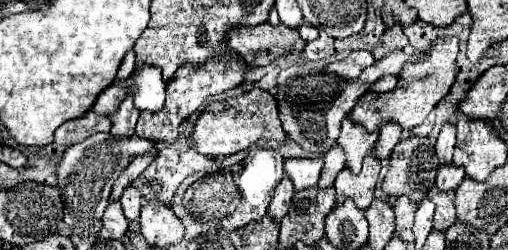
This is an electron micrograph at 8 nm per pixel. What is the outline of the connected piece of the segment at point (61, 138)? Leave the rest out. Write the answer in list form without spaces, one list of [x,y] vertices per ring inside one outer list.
[[[92,109],[88,111],[88,115],[80,117],[80,119],[70,119],[64,125],[60,125],[54,133],[54,143],[56,145],[74,145],[78,141],[84,141],[86,137],[98,133],[98,131],[110,131],[110,119],[104,115],[94,113]]]

